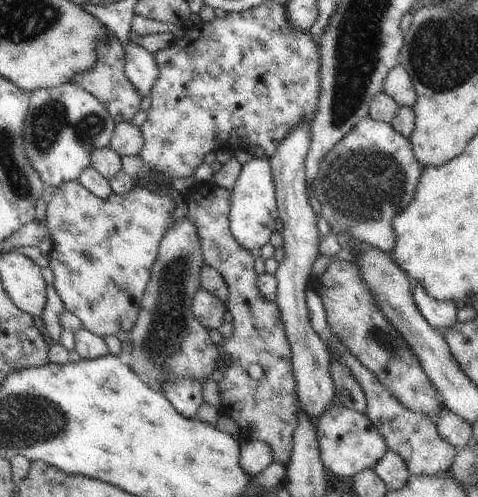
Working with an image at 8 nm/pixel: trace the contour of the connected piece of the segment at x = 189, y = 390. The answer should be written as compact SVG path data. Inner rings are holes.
M180 378L167 383L162 390L178 414L187 419L194 419L200 405L204 403L202 385L194 379Z

